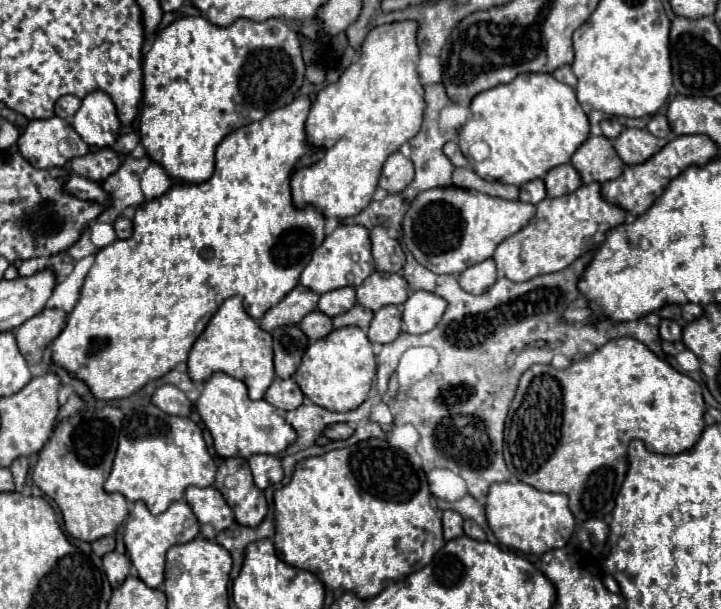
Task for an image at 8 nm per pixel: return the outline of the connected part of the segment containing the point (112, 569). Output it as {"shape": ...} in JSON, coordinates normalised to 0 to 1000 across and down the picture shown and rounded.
{"shape":[[[151,906],[143,913],[143,936],[148,943],[148,952],[157,966],[162,966],[182,939],[182,923],[173,910],[165,910],[165,906]]]}

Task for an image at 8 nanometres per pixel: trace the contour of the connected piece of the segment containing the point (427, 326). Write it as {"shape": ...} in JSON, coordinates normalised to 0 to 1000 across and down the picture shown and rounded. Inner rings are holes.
{"shape":[[[589,476],[573,479],[559,499],[559,535],[567,548],[587,548],[603,539],[612,525],[620,496]]]}

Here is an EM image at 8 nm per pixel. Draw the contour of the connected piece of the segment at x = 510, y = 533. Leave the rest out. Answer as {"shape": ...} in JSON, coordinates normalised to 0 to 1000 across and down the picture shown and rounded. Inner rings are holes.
{"shape":[[[720,788],[684,795],[675,811],[673,841],[687,883],[695,893],[728,910],[756,910],[767,900],[781,900],[798,870],[798,851],[784,811],[750,808]]]}

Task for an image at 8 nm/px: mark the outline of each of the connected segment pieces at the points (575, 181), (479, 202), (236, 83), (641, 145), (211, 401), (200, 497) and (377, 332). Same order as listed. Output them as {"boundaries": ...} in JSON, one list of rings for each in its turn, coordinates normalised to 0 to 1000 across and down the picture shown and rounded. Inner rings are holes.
{"boundaries":[[[[786,266],[778,273],[770,273],[759,282],[756,289],[756,305],[759,305],[759,322],[770,325],[770,322],[784,322],[798,315],[806,305],[806,289],[800,286],[800,279]]],[[[601,309],[589,312],[576,322],[570,332],[570,342],[564,345],[564,361],[559,361],[559,391],[564,384],[564,407],[576,420],[581,433],[595,440],[603,450],[639,450],[656,433],[664,433],[684,420],[687,407],[714,381],[720,381],[725,371],[736,365],[742,351],[739,335],[725,332],[706,332],[698,325],[684,325],[659,312],[642,312],[642,309]]],[[[254,26],[223,49],[198,95],[198,167],[207,181],[196,184],[193,223],[204,256],[221,266],[234,292],[279,302],[298,279],[298,243],[323,213],[362,197],[373,181],[401,171],[423,128],[415,56],[393,33],[373,30],[354,36],[331,30],[320,43],[298,43],[282,26]]],[[[864,210],[864,217],[850,230],[859,259],[872,273],[895,266],[897,259],[911,253],[922,236],[925,230],[911,227],[900,220],[900,213],[886,210]]],[[[298,611],[290,624],[284,624],[282,644],[270,660],[270,670],[295,716],[298,742],[309,752],[387,745],[412,719],[409,706],[393,690],[381,667],[376,667],[370,657],[345,657],[343,634],[334,624],[320,621],[309,611]]],[[[262,798],[257,805],[257,821],[265,828],[279,860],[282,880],[290,887],[326,857],[323,837],[315,831],[315,824],[309,821],[307,808],[298,798],[287,798],[287,801]]],[[[531,502],[520,512],[515,535],[509,542],[509,555],[515,562],[537,565],[545,562],[556,545],[556,512],[551,502]]]]}

